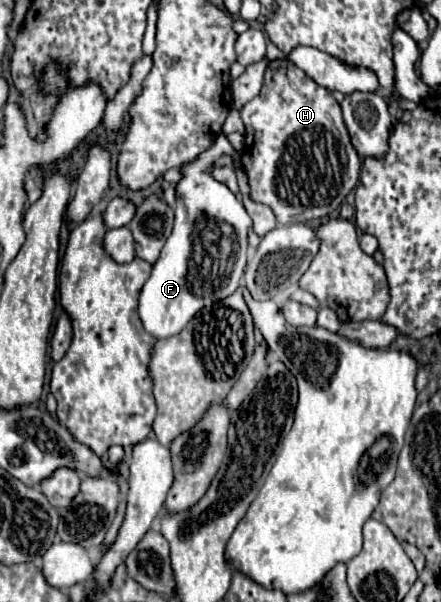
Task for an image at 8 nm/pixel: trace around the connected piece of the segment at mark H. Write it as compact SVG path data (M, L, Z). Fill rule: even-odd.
M277 59L269 63L261 93L241 109L241 119L247 129L241 163L249 177L251 199L269 205L281 225L287 225L291 221L305 223L309 219L329 217L345 201L349 191L357 185L361 157L349 141L339 103L335 101L331 91L319 87L313 79L301 73L301 69L297 69L289 59Z

